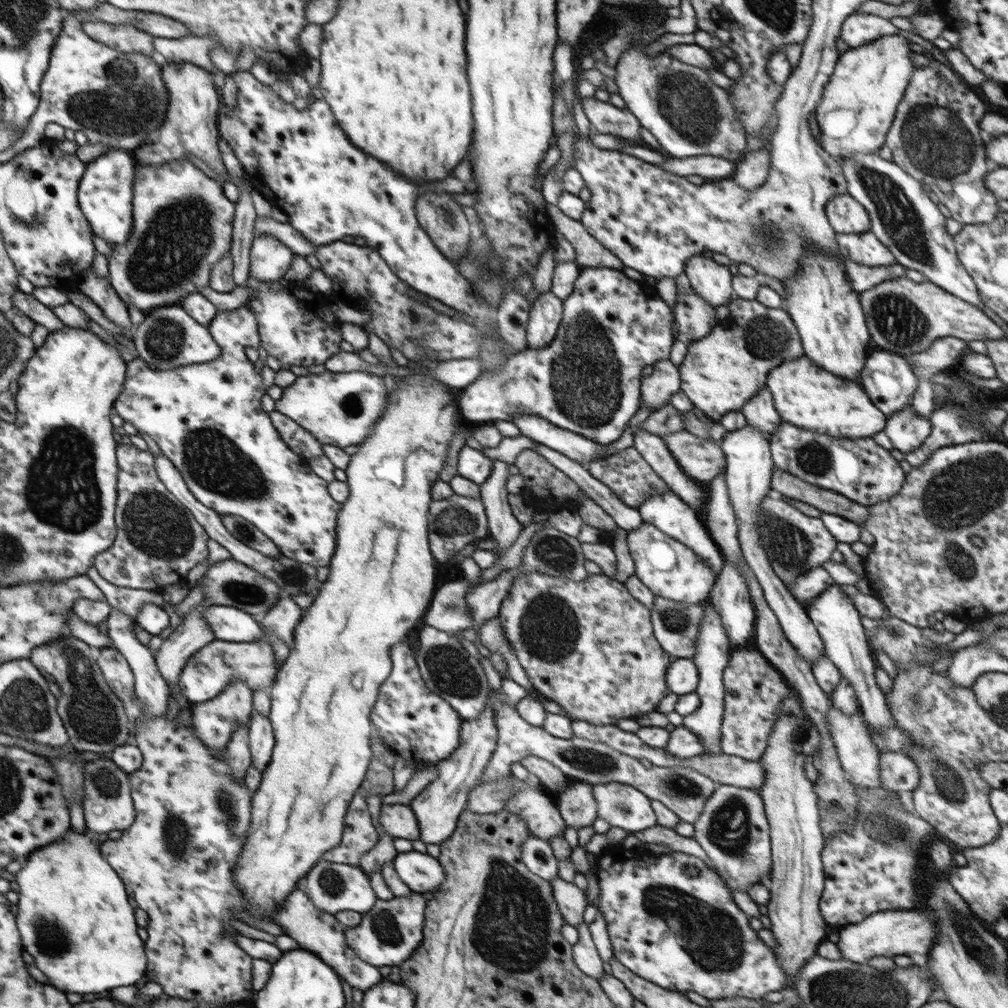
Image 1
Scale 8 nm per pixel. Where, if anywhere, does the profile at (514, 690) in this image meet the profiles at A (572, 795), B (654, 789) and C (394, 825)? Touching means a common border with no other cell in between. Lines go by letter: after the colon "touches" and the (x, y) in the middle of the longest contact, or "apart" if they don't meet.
A: apart
B: touches (497, 733)
C: touches (417, 820)

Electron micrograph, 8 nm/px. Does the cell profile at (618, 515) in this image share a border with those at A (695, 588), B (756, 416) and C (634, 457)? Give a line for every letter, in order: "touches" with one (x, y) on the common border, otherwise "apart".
A: touches (636, 528)
B: apart
C: touches (609, 489)

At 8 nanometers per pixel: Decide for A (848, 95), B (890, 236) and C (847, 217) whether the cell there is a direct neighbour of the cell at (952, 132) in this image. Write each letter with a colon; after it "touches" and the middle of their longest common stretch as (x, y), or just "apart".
A: touches (898, 104)
B: touches (906, 171)
C: apart

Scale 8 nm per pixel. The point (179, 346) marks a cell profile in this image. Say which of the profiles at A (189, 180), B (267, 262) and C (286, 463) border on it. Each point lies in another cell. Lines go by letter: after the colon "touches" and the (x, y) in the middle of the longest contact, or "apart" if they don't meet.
A: touches (162, 305)
B: apart
C: touches (198, 363)

